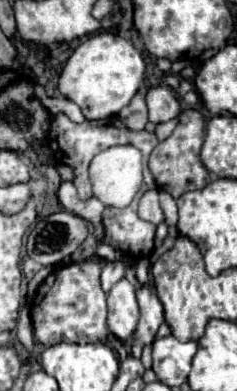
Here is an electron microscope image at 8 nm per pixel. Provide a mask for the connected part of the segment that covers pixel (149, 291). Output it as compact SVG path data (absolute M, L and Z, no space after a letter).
M141 286L137 290L137 300L139 300L139 306L141 306L141 318L139 318L137 330L133 334L131 356L141 358L143 346L153 344L155 334L157 334L159 326L163 324L163 306L161 306L153 286L149 286L149 288Z

